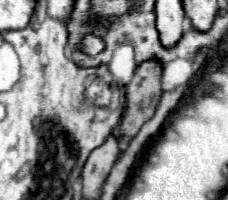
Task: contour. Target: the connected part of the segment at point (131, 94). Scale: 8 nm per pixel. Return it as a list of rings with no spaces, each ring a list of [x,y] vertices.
[[[144,62],[136,68],[132,82],[126,88],[126,106],[116,128],[116,136],[120,140],[132,140],[142,124],[152,118],[158,102],[160,102],[160,66],[156,62]]]

